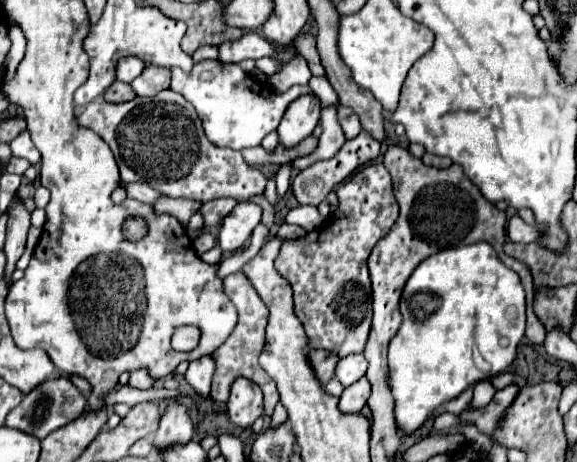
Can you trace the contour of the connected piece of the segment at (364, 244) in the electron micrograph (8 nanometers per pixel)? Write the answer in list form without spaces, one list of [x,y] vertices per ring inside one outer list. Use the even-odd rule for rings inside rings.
[[[369,164],[355,172],[347,182],[337,188],[339,208],[327,220],[327,226],[321,230],[309,232],[305,238],[289,240],[281,246],[281,252],[275,260],[275,268],[285,276],[293,288],[295,314],[305,326],[311,348],[325,348],[337,352],[341,358],[351,352],[363,352],[367,334],[371,328],[371,280],[367,270],[367,258],[375,244],[391,230],[397,220],[399,206],[393,198],[391,176],[383,164]]]

